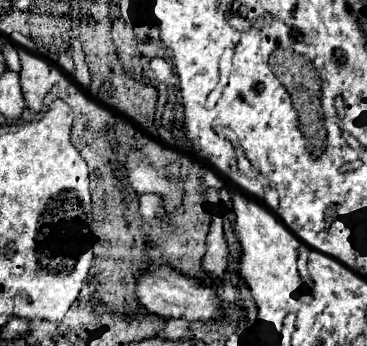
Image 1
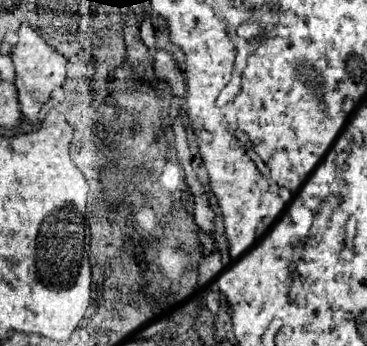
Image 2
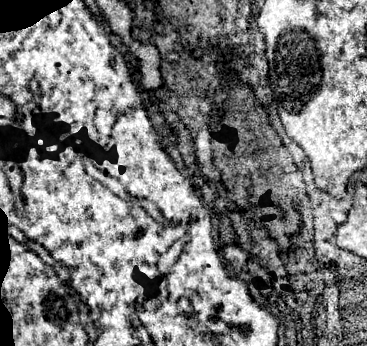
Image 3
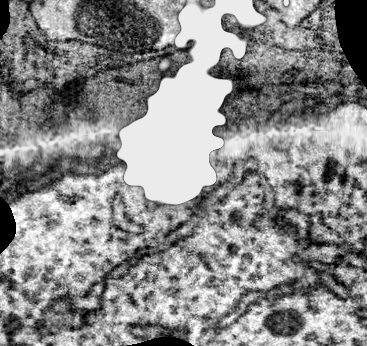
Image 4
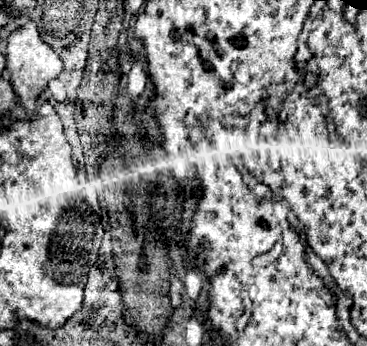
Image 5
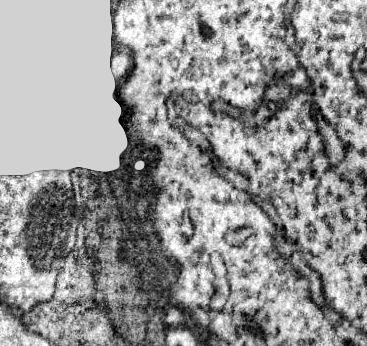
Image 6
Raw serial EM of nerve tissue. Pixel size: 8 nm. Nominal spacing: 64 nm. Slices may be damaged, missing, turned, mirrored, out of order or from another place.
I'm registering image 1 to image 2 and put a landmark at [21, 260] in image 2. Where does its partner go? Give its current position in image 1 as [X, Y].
[20, 242]

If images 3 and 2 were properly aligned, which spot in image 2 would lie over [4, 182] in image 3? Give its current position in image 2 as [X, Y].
[355, 192]

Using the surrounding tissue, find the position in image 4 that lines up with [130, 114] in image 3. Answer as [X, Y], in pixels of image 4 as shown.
[124, 196]

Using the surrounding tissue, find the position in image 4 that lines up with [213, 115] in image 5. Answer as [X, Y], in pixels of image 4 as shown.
[265, 173]

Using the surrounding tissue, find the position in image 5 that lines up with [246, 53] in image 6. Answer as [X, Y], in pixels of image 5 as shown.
[260, 76]

